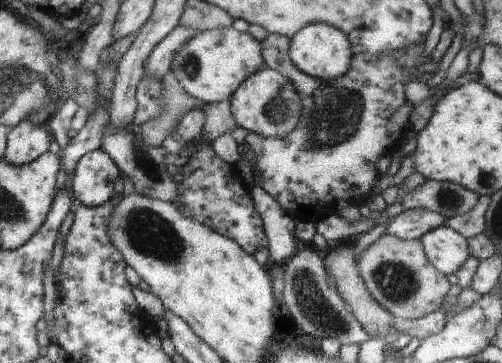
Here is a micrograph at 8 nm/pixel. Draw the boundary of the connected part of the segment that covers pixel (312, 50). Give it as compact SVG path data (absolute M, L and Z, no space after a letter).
M312 23L292 36L289 44L289 55L294 66L304 74L322 80L334 80L334 78L344 76L350 70L353 54L347 34L329 24Z

